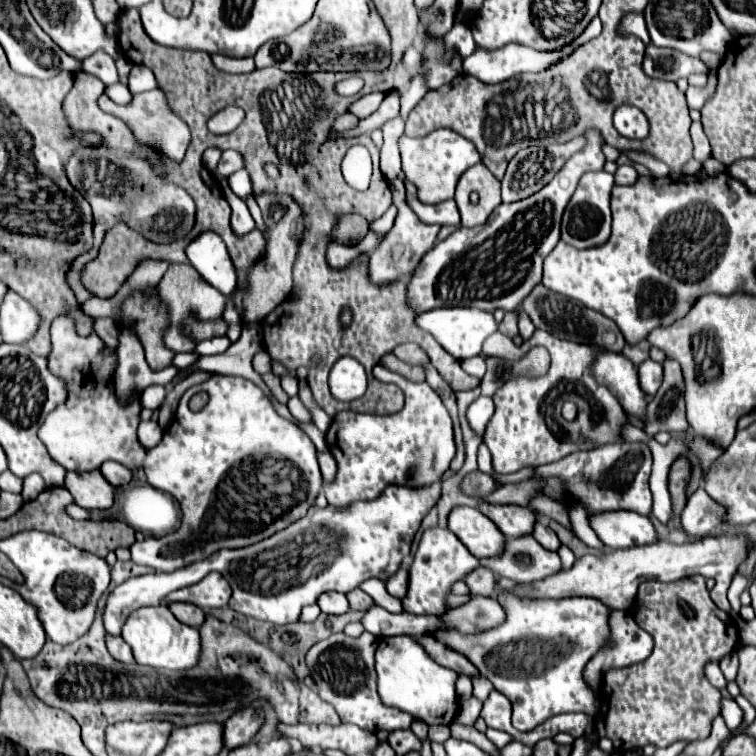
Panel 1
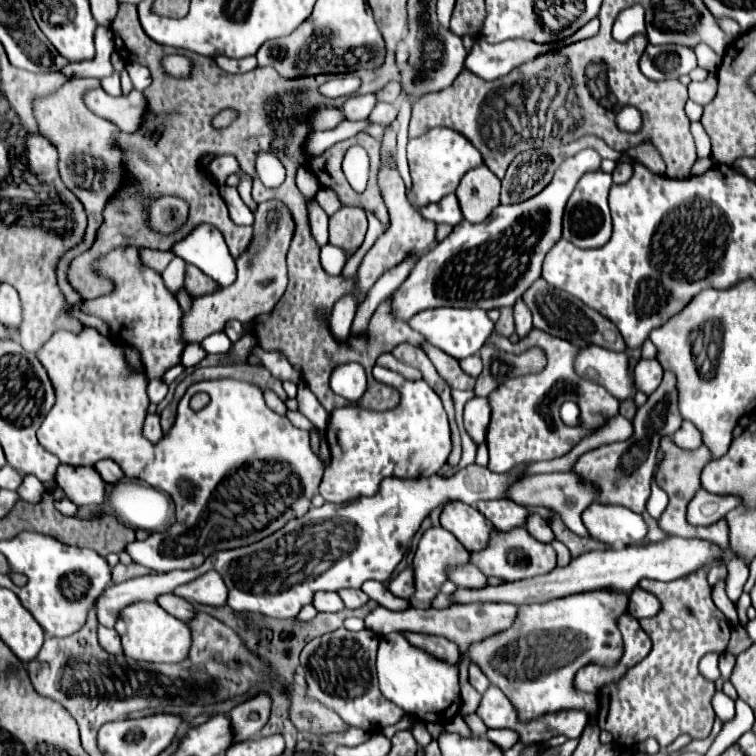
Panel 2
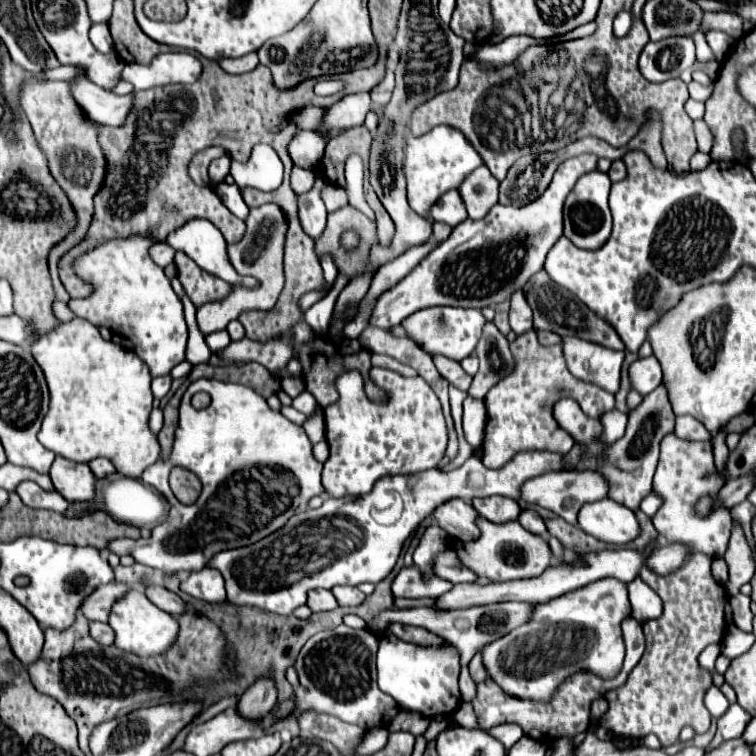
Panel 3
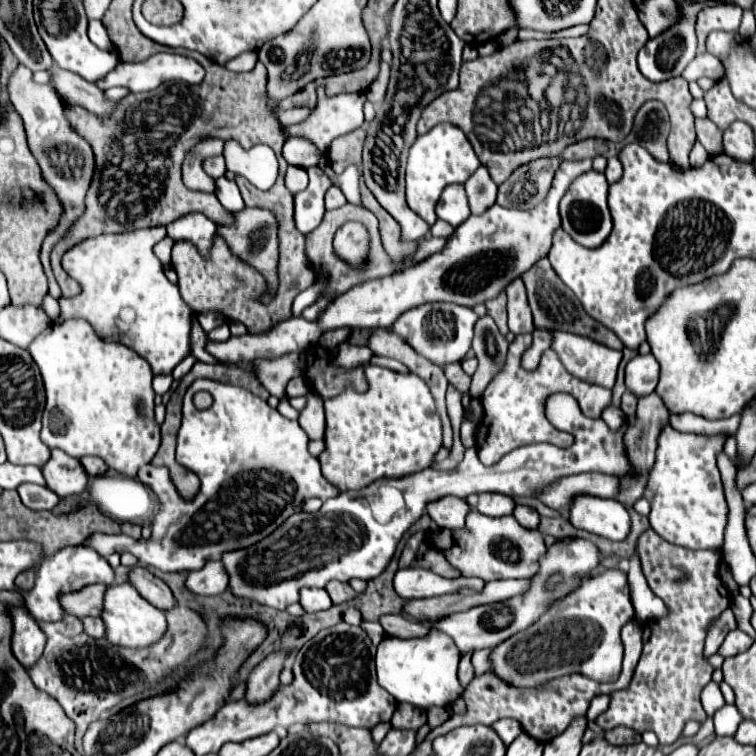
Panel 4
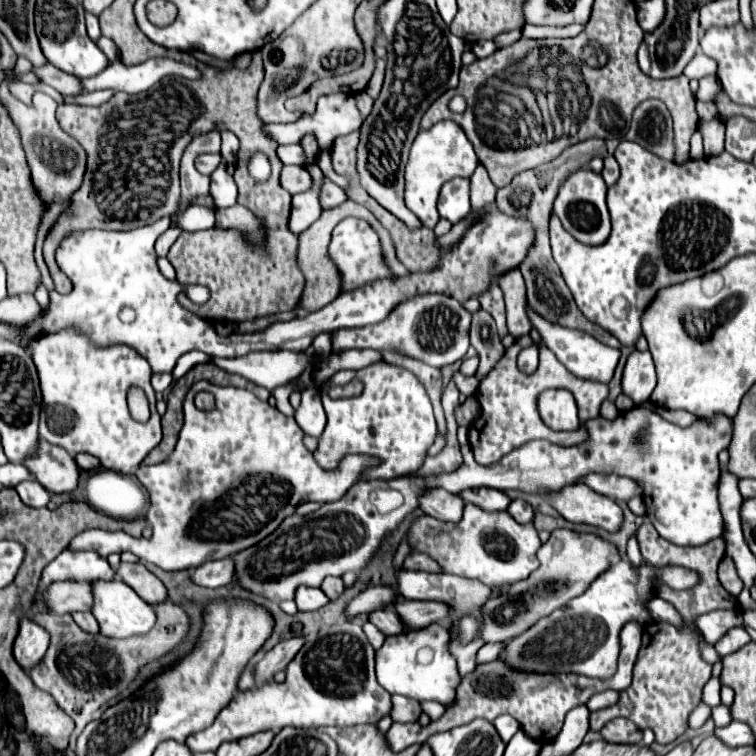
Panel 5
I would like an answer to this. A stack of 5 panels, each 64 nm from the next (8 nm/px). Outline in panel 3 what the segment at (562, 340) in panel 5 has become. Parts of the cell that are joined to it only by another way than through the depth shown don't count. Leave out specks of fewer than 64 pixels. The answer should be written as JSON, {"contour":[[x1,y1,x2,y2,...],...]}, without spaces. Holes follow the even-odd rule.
{"contour":[[562,338,562,350,568,370,590,384,596,384,612,394,620,388,620,368,624,352,614,352,582,338]]}

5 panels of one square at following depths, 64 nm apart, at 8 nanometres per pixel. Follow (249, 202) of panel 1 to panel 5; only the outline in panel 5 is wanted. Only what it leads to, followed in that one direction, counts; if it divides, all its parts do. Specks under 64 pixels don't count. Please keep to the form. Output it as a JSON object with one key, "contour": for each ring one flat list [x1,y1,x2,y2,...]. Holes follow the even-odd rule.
{"contour":[[224,130,222,132,222,158,228,162,228,166,234,166,238,160,238,138,236,134],[256,154,256,156,250,160,248,168,250,168,250,174,252,174,256,180,266,180,271,174,270,162,268,162,262,154]]}

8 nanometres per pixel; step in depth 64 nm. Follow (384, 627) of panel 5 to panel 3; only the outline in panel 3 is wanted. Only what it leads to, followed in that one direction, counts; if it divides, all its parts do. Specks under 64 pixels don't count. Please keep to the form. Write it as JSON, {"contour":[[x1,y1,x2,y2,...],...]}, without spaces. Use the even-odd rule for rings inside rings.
{"contour":[[392,624,388,628,388,632,392,632,396,638,404,640,404,642,416,642,422,646,430,646,430,644,442,644,444,640,438,638,436,634,432,634,430,630,424,630,420,626,400,626,400,624]]}

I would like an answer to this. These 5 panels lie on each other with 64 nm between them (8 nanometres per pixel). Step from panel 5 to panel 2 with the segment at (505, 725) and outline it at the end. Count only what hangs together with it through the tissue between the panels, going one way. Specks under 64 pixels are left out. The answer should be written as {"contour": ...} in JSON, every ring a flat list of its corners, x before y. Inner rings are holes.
{"contour":[[500,728,500,730,488,730,486,738,492,740,494,744,498,744,502,750,508,750,508,748,512,748,518,742,516,732,514,730,504,730,504,728]]}

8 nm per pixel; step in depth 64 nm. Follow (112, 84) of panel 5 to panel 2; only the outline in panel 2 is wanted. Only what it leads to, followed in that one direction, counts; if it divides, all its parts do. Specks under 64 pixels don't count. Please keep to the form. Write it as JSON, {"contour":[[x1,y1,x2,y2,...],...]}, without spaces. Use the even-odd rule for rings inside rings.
{"contour":[[172,54,162,58,162,66,167,74,175,78,189,77,192,69,192,60,184,54],[128,62,128,64,126,64,126,72,128,72,134,88,140,90,140,92,152,84,152,74,150,74,150,70,144,68,144,66,140,66,140,64]]}

